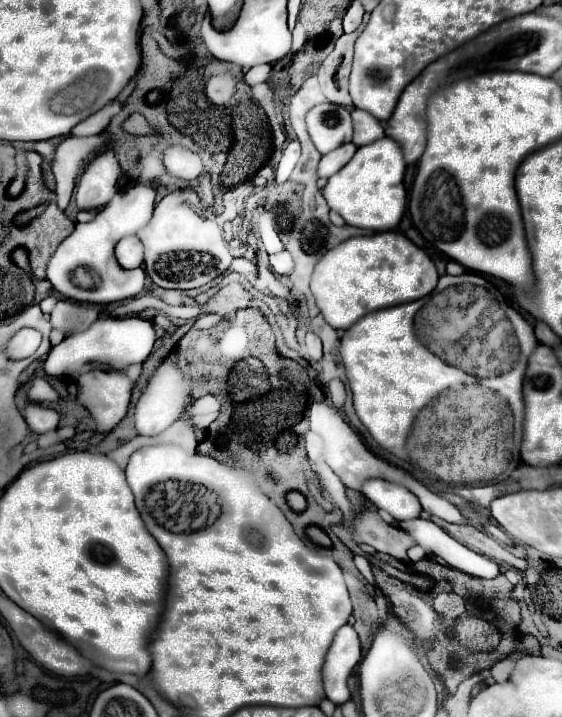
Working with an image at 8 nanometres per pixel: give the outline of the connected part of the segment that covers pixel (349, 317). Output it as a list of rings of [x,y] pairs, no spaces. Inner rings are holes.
[[[383,231],[351,237],[329,249],[315,265],[311,293],[325,321],[335,329],[349,329],[363,313],[407,303],[429,295],[437,287],[437,269],[431,257],[403,233]]]

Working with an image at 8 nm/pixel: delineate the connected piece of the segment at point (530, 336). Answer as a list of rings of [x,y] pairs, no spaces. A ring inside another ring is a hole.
[[[507,309],[507,317],[509,317],[509,321],[513,323],[513,329],[515,329],[515,335],[517,335],[517,339],[519,339],[519,349],[521,349],[521,355],[525,355],[525,357],[529,357],[531,353],[533,353],[533,349],[535,349],[535,345],[539,345],[537,343],[537,339],[535,339],[535,333],[533,333],[533,327],[515,311],[515,309]]]

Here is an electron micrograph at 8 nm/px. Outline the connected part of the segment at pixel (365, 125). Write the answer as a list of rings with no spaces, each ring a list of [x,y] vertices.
[[[353,109],[351,119],[353,119],[353,143],[357,147],[369,145],[375,139],[381,139],[385,135],[381,123],[371,113],[367,113],[363,109]]]

